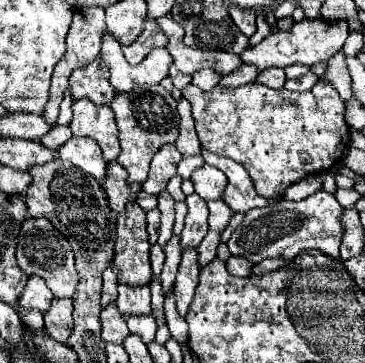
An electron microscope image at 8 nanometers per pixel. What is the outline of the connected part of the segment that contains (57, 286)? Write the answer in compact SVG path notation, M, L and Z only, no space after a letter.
M28 217L22 223L22 231L18 237L18 247L16 247L16 261L18 267L28 275L38 275L46 281L46 285L52 289L56 297L72 297L78 285L78 271L74 265L74 253L66 237L58 233L58 229L48 221L48 219L34 219Z

